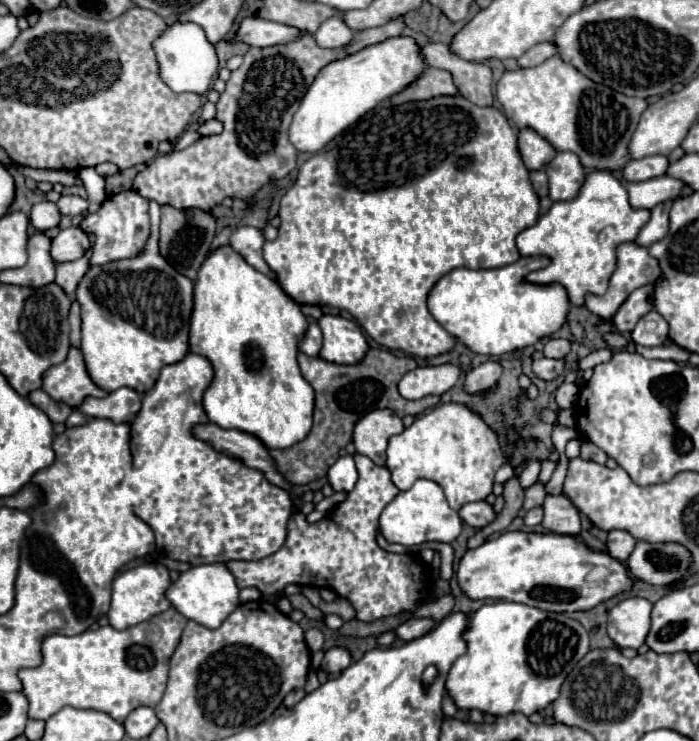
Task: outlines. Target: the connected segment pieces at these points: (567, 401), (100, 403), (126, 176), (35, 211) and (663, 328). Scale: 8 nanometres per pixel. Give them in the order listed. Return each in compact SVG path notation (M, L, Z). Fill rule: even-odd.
M563 382L557 388L557 404L559 404L559 408L571 408L573 402L577 400L577 394L579 394L579 386L575 382Z
M119 388L105 398L87 398L79 410L89 418L109 418L113 422L131 422L141 408L141 394L133 388Z
M125 170L125 172L117 172L115 176L109 176L107 178L107 194L117 194L123 190L129 190L133 176L135 176L135 170Z
M47 200L39 202L39 204L33 204L31 214L29 214L29 222L41 232L59 226L59 220L61 220L61 214L57 210L57 204L47 202Z
M651 310L637 322L631 336L635 344L651 348L651 346L663 346L667 342L667 332L669 332L667 320L659 312Z

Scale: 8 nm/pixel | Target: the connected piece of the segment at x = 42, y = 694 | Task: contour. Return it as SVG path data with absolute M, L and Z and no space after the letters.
M169 608L147 622L115 630L103 626L77 636L51 634L43 640L43 664L19 672L29 700L29 718L47 720L63 706L107 712L123 722L139 706L157 706L165 692L169 658L173 656L187 618Z

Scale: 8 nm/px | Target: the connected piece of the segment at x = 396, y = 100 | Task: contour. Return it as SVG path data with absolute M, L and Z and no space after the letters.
M427 66L421 76L417 80L413 80L407 88L403 88L403 92L395 94L391 98L393 106L411 102L411 100L429 100L435 96L457 96L459 90L453 84L453 78L447 70L439 70L439 68L431 68Z

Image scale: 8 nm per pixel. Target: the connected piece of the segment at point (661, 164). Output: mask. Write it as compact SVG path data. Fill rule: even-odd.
M647 156L641 160L629 160L623 168L623 178L627 182L645 182L667 172L669 160L665 156Z

